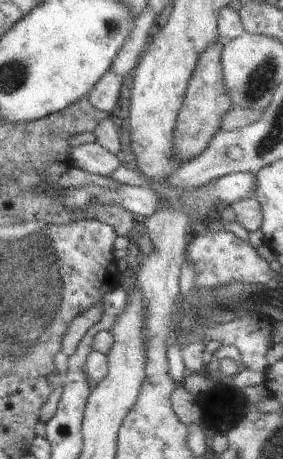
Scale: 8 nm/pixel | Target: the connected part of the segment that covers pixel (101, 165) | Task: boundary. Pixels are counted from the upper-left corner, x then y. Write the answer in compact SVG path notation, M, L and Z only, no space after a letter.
M98 142L72 147L71 159L72 165L94 175L108 176L120 165L118 155L104 149Z

